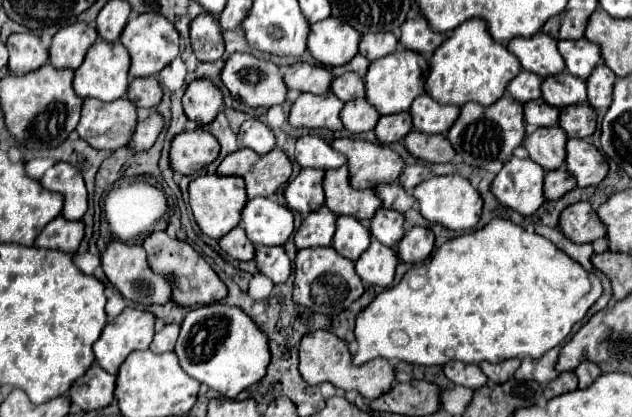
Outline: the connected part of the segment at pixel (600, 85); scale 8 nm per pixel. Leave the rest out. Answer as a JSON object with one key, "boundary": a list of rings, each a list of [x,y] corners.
{"boundary":[[[600,62],[594,72],[588,76],[586,80],[586,88],[588,88],[588,104],[594,110],[606,110],[612,102],[612,84],[614,84],[616,76],[614,72]]]}

